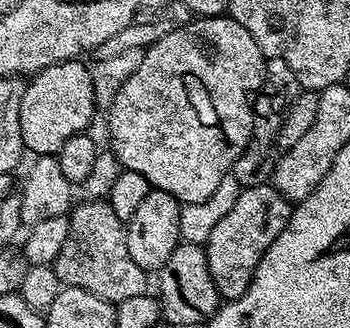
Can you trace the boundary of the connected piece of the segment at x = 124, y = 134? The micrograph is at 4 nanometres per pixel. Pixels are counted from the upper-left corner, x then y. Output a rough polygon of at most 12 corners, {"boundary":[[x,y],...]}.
{"boundary":[[229,16],[147,46],[109,149],[200,204],[250,143],[266,58]]}

